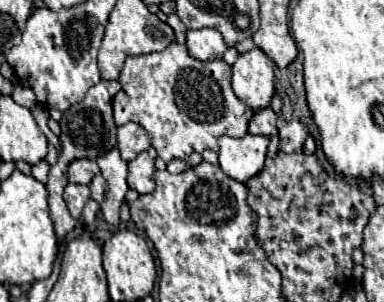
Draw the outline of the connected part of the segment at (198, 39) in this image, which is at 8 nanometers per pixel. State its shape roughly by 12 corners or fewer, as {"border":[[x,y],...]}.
{"border":[[215,28],[187,32],[187,50],[201,62],[219,60],[227,44]]}

